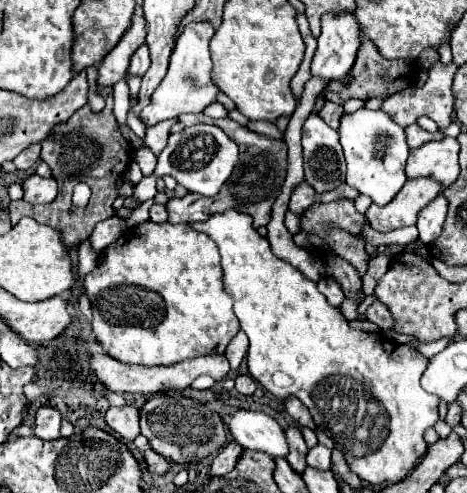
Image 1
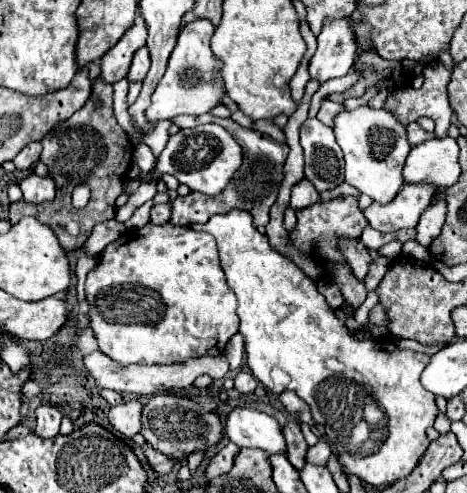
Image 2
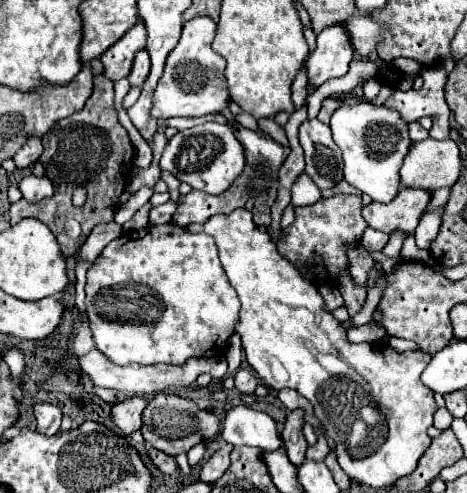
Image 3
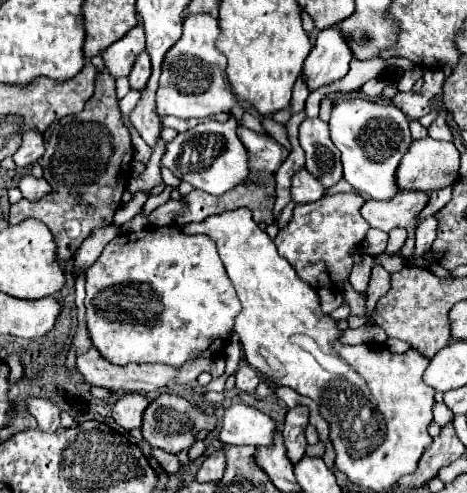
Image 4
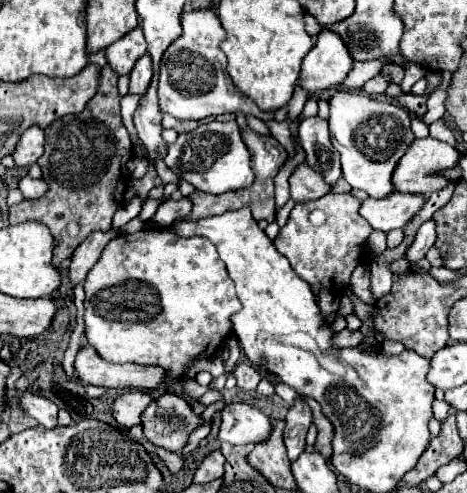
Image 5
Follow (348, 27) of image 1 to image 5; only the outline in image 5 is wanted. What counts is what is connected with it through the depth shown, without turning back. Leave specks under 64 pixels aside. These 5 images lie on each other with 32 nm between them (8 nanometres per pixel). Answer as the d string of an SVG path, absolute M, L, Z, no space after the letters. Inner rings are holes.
M324 30L318 34L314 48L304 56L300 86L310 92L322 92L340 86L352 70L353 59L338 34Z

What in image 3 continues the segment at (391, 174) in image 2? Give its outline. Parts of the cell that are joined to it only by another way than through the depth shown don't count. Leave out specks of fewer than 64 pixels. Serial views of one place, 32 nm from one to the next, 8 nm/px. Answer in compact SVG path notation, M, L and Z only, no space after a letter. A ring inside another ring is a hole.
M340 100L338 110L334 110L332 114L330 128L336 146L342 150L344 180L358 188L362 194L368 194L372 200L390 202L400 190L398 170L412 142L408 136L408 124L400 116L400 112L388 106L374 106L370 102L358 102L354 106L348 106L344 100ZM356 106L358 122L362 122L358 126L368 126L368 132L364 136L356 136Z

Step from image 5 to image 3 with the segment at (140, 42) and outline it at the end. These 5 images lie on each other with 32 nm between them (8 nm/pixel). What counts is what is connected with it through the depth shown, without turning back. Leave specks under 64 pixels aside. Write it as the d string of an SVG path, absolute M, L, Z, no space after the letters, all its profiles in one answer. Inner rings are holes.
M140 20L132 30L128 30L114 46L110 46L100 56L106 70L104 74L114 82L126 78L132 68L132 60L136 52L144 50L144 46L146 46L146 30L144 30L144 22Z

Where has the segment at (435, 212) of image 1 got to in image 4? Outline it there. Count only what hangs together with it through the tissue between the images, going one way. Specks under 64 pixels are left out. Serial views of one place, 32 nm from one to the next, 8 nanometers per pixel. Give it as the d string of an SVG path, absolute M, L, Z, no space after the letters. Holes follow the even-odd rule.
M430 216L422 220L422 224L416 228L416 246L412 258L422 258L432 248L432 242L436 240L436 226L438 226L436 218Z

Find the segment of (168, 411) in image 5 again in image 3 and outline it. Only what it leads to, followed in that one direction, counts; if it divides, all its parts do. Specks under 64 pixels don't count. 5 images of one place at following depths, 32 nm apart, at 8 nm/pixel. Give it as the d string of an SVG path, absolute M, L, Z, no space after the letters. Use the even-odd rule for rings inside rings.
M156 394L146 410L142 412L142 436L146 440L146 444L150 444L152 448L158 448L170 456L178 456L182 452L188 452L194 444L204 442L204 440L212 440L218 432L220 432L220 424L218 418L206 410L200 410L192 400L180 398L176 394Z

